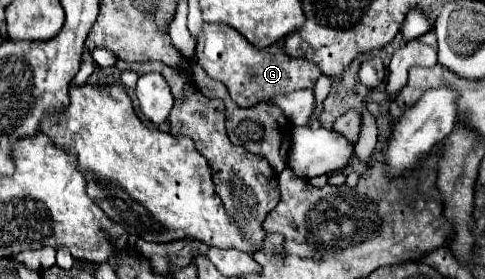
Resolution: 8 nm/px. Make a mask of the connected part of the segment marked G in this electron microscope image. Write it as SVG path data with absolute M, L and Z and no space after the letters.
M224 23L204 25L204 31L200 33L196 43L196 59L212 79L228 87L230 97L242 107L250 107L260 101L270 101L274 95L288 95L298 89L310 89L322 75L322 71L318 71L314 63L286 55L284 43L276 43L266 49L256 49L238 31Z

